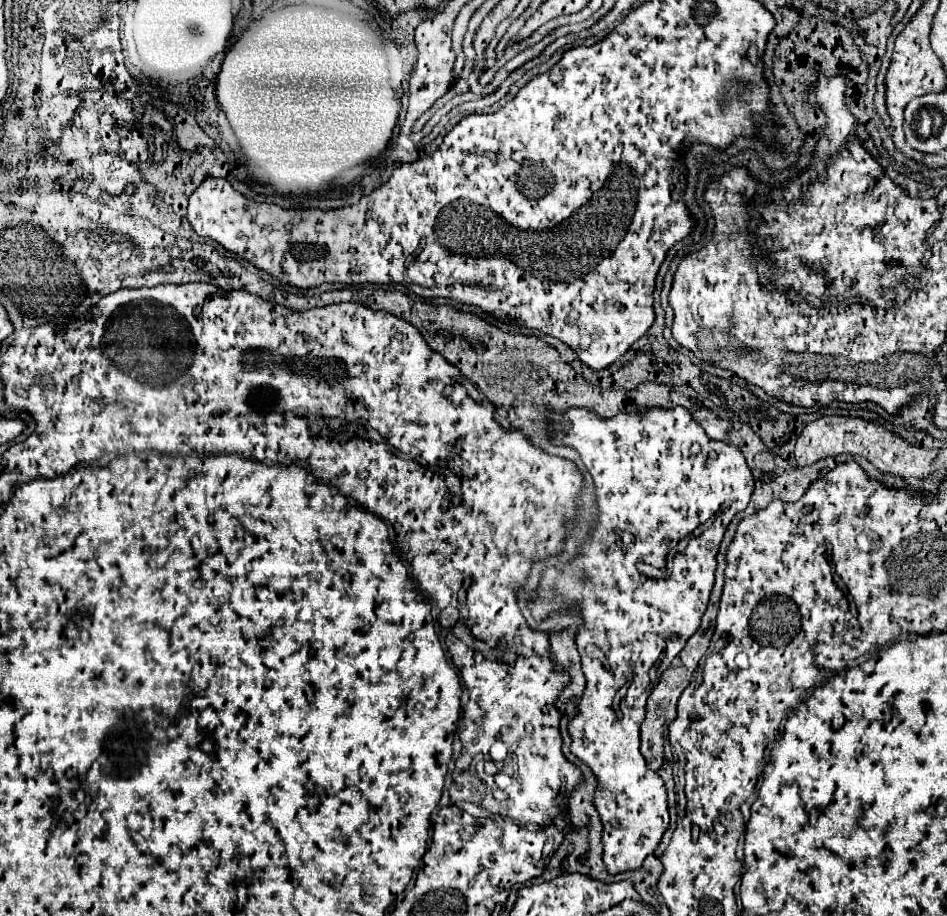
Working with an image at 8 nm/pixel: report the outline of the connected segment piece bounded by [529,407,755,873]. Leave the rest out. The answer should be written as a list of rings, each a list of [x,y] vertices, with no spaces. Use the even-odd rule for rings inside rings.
[[[573,407],[563,415],[552,414],[551,419],[557,423],[551,439],[559,435],[559,445],[573,447],[593,477],[595,501],[599,507],[599,529],[589,533],[587,541],[579,547],[569,565],[543,569],[535,601],[529,603],[529,609],[537,621],[545,621],[551,613],[571,613],[579,607],[583,625],[575,635],[575,645],[581,655],[581,669],[587,685],[577,703],[577,715],[569,719],[569,749],[585,765],[589,765],[597,777],[593,803],[603,823],[601,843],[605,871],[633,871],[641,867],[649,853],[655,851],[669,825],[663,779],[647,767],[639,751],[639,725],[645,719],[645,703],[651,687],[659,681],[649,675],[659,677],[685,647],[687,639],[699,629],[701,617],[709,603],[709,593],[713,589],[713,575],[717,567],[715,557],[719,553],[721,539],[731,519],[747,507],[755,481],[741,449],[725,441],[709,441],[703,427],[685,407],[651,407],[645,411],[617,413],[609,419],[599,417],[591,409]],[[695,441],[701,445],[699,455],[691,455],[689,451]],[[653,559],[665,561],[663,565],[651,565]],[[641,565],[665,571],[661,573],[661,583],[655,583],[651,577],[643,575]],[[623,687],[625,695],[619,697]]]

